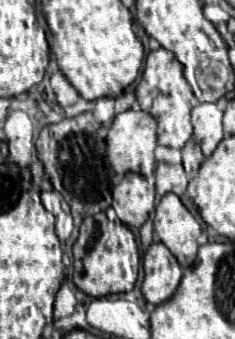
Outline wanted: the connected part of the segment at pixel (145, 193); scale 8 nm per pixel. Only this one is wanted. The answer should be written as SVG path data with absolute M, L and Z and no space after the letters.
M128 172L112 190L116 216L130 228L140 228L156 207L155 187L140 174Z

